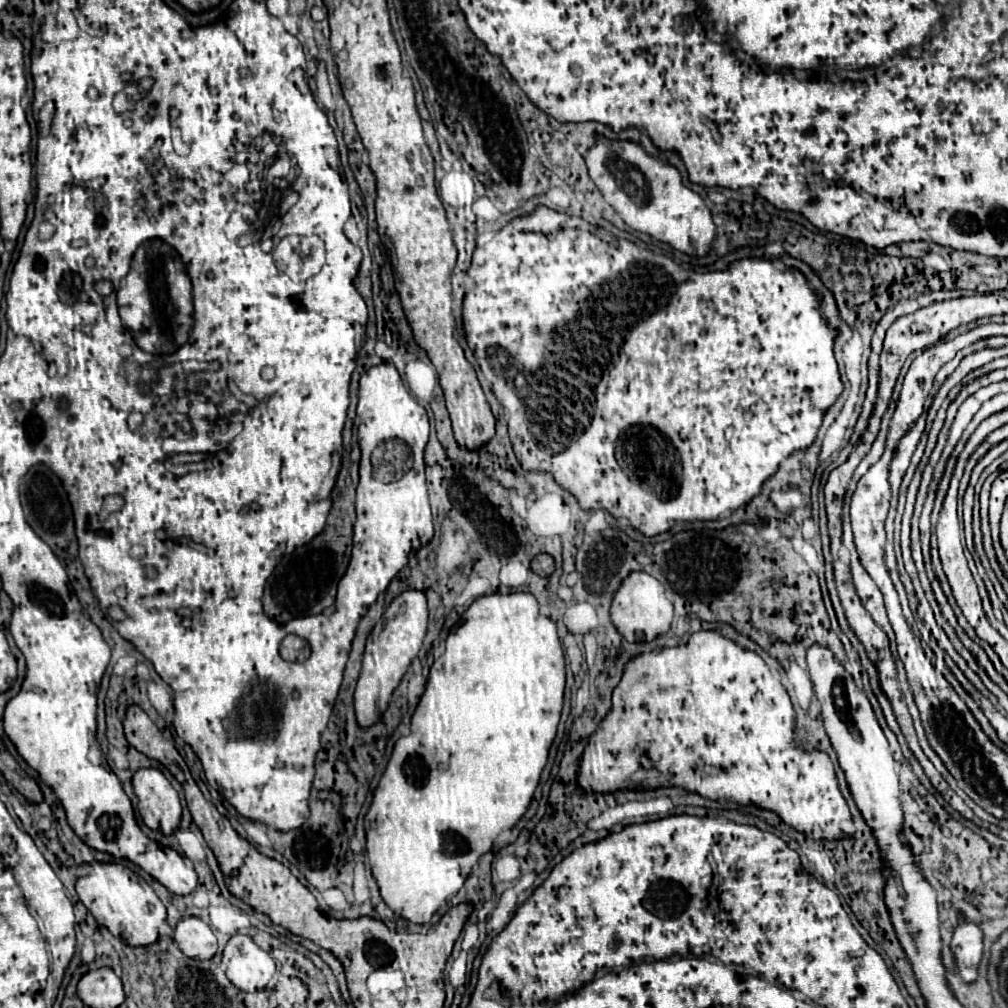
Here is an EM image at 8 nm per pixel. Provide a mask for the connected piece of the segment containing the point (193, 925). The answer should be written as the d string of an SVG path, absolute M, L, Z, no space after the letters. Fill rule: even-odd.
M187 917L177 923L175 937L179 949L193 959L211 959L217 951L217 939L209 927L199 917Z

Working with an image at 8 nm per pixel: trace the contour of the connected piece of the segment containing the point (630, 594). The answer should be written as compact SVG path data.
M633 571L629 573L629 577L625 577L625 581L619 585L613 597L611 621L617 627L617 631L629 641L633 641L635 637L653 641L657 635L669 631L673 621L673 603L667 599L663 583L659 583L653 575L645 571Z

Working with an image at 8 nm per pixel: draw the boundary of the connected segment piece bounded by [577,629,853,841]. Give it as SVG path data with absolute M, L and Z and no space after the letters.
M711 629L711 631L695 631L691 633L689 641L677 647L663 647L663 649L655 649L655 651L647 651L647 653L639 653L635 657L629 659L629 663L623 667L623 677L619 681L619 685L613 689L613 705L611 711L603 717L599 729L587 739L585 743L585 751L579 759L579 771L577 771L577 783L583 791L587 793L615 793L619 789L659 789L659 787L683 787L687 791L699 793L701 797L713 799L731 799L739 805L755 805L761 807L765 811L773 811L777 813L785 825L793 827L799 833L811 835L813 827L819 825L821 827L821 837L825 841L839 841L839 839L847 839L851 837L851 833L841 829L841 821L851 821L853 815L847 807L845 797L841 795L837 777L835 777L835 767L829 759L829 755L821 749L801 749L799 741L795 739L795 709L793 703L789 699L787 689L781 685L781 681L777 677L771 675L767 663L749 649L743 649L741 645L733 643L731 639L727 639L721 631Z

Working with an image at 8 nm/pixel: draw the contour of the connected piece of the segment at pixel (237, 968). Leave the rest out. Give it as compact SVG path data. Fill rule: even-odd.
M233 935L227 941L223 965L227 979L243 991L265 989L275 975L273 959L249 935Z

